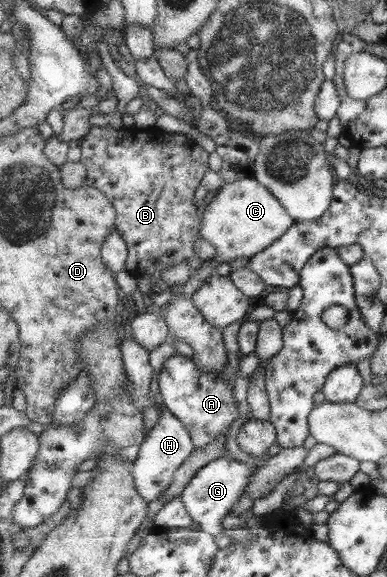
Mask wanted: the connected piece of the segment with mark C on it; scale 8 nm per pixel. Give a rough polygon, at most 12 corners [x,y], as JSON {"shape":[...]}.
{"shape":[[254,176],[223,185],[200,236],[215,255],[181,286],[217,265],[253,259],[296,224]]}

